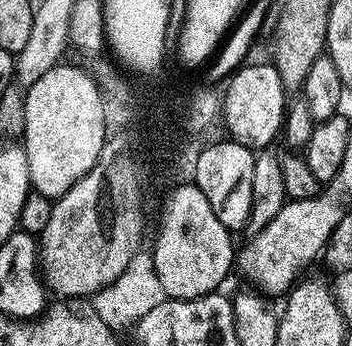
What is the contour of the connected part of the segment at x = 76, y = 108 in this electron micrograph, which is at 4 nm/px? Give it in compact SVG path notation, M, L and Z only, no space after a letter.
M58 65L47 69L39 81L35 81L25 92L25 133L23 146L27 157L29 182L32 190L43 193L57 201L86 175L101 155L107 134L104 127L103 106L99 89L88 70Z

